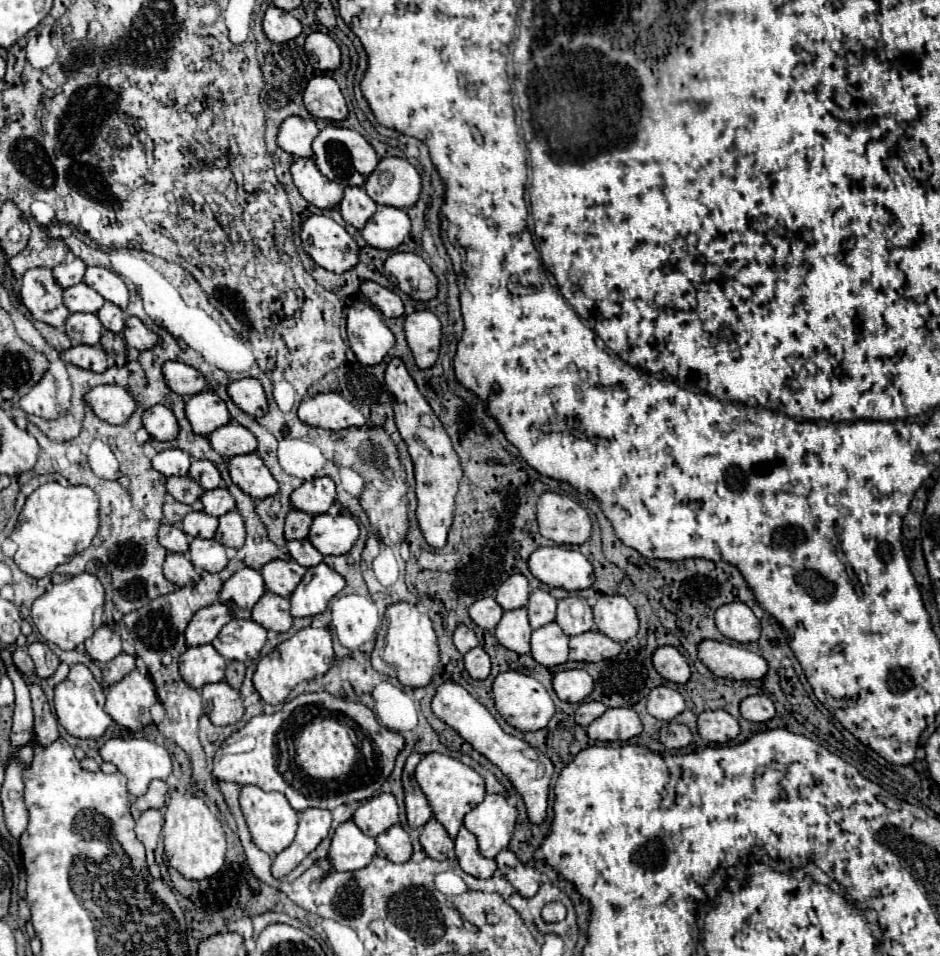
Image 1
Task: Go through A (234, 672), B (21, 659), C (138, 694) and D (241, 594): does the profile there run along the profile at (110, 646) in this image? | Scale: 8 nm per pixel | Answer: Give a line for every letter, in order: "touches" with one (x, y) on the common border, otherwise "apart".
A: apart
B: apart
C: apart
D: apart

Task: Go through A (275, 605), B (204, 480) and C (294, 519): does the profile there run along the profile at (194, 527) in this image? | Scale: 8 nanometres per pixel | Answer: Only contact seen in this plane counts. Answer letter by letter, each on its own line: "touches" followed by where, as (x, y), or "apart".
A: apart
B: apart
C: apart

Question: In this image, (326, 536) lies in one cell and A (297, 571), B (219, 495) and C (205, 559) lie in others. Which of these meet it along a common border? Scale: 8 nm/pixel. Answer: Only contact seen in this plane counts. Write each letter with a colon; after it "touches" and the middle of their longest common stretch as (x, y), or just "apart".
A: apart
B: apart
C: apart

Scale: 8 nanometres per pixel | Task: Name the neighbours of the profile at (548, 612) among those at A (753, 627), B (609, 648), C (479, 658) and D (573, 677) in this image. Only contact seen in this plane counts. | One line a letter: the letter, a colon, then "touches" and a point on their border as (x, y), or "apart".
A: apart
B: apart
C: apart
D: apart

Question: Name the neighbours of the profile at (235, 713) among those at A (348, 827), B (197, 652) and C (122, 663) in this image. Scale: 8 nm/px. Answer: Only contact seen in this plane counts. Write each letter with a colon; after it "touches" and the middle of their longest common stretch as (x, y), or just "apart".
A: apart
B: touches (212, 682)
C: apart

